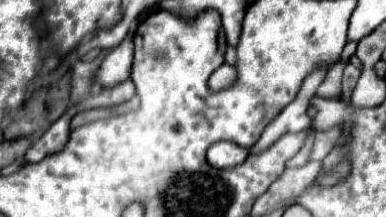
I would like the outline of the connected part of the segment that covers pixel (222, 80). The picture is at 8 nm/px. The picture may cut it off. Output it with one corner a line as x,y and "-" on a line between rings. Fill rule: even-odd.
221,65
213,75
211,75
211,79
209,79
209,89
213,91
221,91
221,89
227,89
227,87
231,87
233,83
235,83
235,77
237,73
235,73
235,67
231,67
231,65

